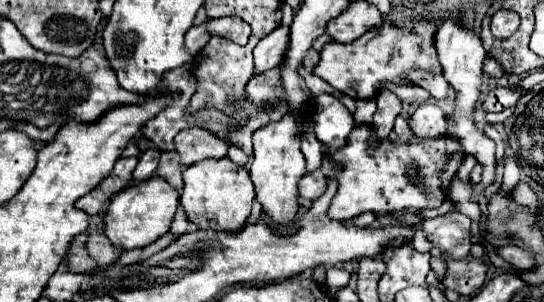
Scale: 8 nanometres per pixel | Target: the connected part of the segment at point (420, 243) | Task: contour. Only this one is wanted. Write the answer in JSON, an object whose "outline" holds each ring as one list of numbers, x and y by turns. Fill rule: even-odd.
{"outline":[[420,222,415,224,415,235,412,241,413,247,423,253,430,252,433,245,428,241,425,233,422,233]]}

